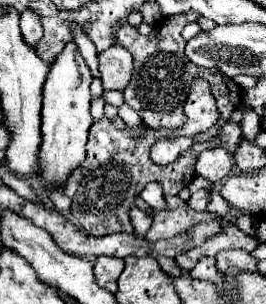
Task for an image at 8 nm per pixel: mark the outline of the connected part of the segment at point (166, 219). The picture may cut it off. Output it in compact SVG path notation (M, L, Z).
M164 196L164 198L166 198L166 208L154 210L154 220L146 234L152 242L158 238L170 238L174 234L180 234L182 230L188 230L192 224L210 218L210 212L198 214L190 210L190 206L178 196Z

